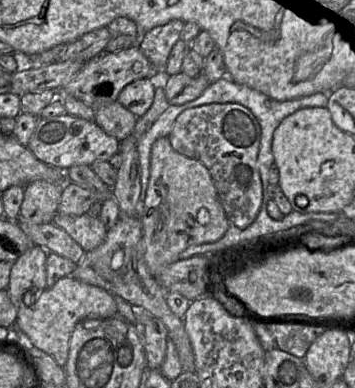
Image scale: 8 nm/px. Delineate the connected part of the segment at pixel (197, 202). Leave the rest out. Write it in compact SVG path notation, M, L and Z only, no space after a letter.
M160 137L152 145L150 177L140 219L144 258L152 276L179 260L180 253L186 248L218 241L229 227L207 168L176 152L168 137Z

